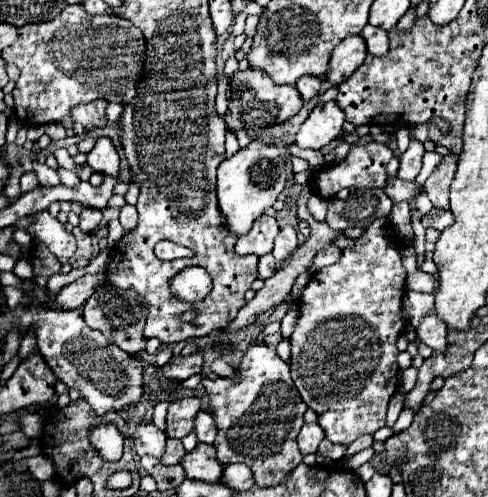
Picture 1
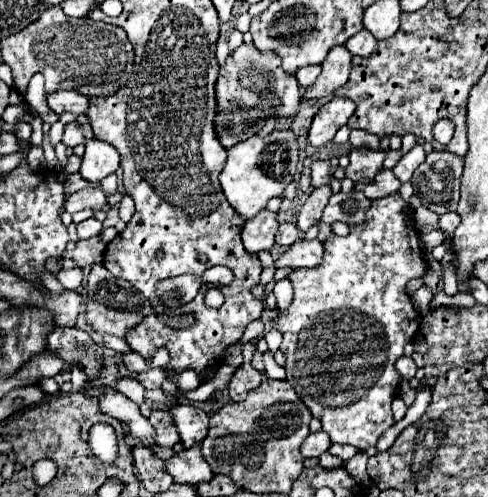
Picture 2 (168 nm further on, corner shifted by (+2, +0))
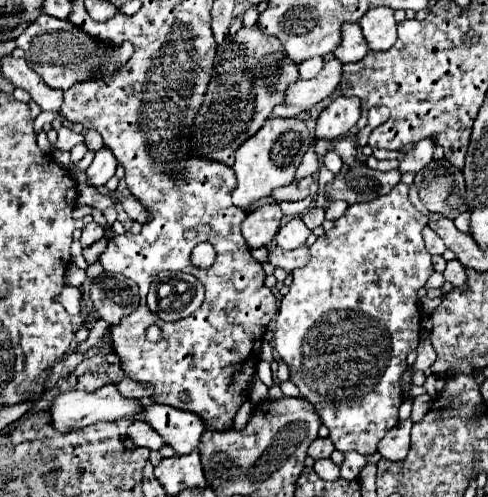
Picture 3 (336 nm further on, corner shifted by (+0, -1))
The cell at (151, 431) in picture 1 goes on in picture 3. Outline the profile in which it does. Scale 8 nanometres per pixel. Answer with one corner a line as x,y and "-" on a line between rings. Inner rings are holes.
113,383
103,385
101,389
93,391
93,393
85,393
85,391
67,391
63,395
59,395
53,405
51,405
51,423
55,425
55,429
59,431
67,431
67,429
77,429
77,427
85,427
91,423
99,423
99,421
119,421
119,419
131,419
135,417
139,411
143,409
139,399
129,399
123,397
119,393
119,389
115,389

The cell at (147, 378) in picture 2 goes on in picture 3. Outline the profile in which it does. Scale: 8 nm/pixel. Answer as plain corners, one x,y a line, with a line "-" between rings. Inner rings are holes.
125,377
121,383
117,383
117,389
125,395
125,397
151,397
153,389
151,385
143,385
139,381
133,381
129,377

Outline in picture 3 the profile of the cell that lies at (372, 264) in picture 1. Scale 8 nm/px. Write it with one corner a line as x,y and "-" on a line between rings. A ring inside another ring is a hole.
399,183
399,185
393,187
391,193
383,195
383,197
377,197
375,201
349,205
347,213
335,221
335,227
329,233
317,237
317,241
311,245
311,261
305,267
295,269
291,273
293,275
293,283
289,285
289,293
281,299
279,313
275,317
275,339
273,339
275,345
273,347
277,349
279,357
287,363
289,373
291,373
289,379
299,387
301,397
307,399
309,403
313,403
313,407
319,413
321,421
331,431
331,441
333,441
335,449
343,451
343,453
345,451
357,451
357,453
363,453
363,455
375,453
377,451
377,443
385,437
385,433
389,429
393,429
399,423
397,411
399,411
399,405
403,403
403,395
401,395
401,387
399,387
399,377
401,377
401,373
407,367
407,363
405,363
407,353
417,349
419,339
421,339
421,319
419,319
421,311
419,311
417,289
427,283
429,275
433,273
433,265
431,265
431,255
425,249
425,241
423,241
423,235
421,235
423,227
427,225
427,217
423,213
419,213
409,203
407,191
409,191
409,187

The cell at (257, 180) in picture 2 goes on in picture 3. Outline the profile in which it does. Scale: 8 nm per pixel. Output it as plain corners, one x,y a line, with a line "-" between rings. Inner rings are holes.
275,117
267,119
265,125
259,129
259,133
255,133
255,137
245,141
235,151
233,171
237,177
237,185
231,191
233,203
239,209
251,211
251,205
255,201
269,197
271,191
281,185
289,185
295,179
295,171
305,151
309,149
309,145
311,145
311,137
303,119
297,119
297,117
295,119
275,119

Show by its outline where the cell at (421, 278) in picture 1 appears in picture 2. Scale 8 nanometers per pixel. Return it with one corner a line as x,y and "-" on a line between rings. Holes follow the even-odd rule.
421,286
415,294
413,294
413,304
417,308
417,312
421,316
427,316
429,314
429,302
433,300
433,292
427,288
427,286

